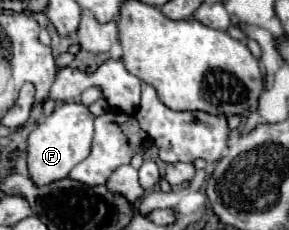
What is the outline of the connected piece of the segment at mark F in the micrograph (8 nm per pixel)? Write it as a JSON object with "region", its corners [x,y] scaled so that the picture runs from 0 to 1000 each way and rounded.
{"region":[[[284,443],[208,452],[97,600],[97,739],[118,791],[194,791],[194,774],[228,774],[242,739],[311,670],[311,626],[325,591],[325,496]]]}

